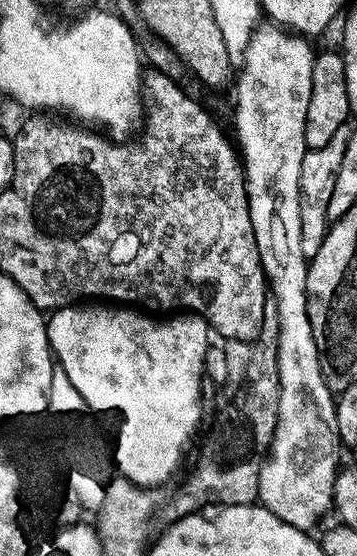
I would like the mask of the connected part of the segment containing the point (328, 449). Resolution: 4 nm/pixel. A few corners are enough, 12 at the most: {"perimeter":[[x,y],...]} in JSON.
{"perimeter":[[259,26],[235,132],[279,315],[258,503],[332,511],[336,397],[307,313],[301,162],[316,49]]}

